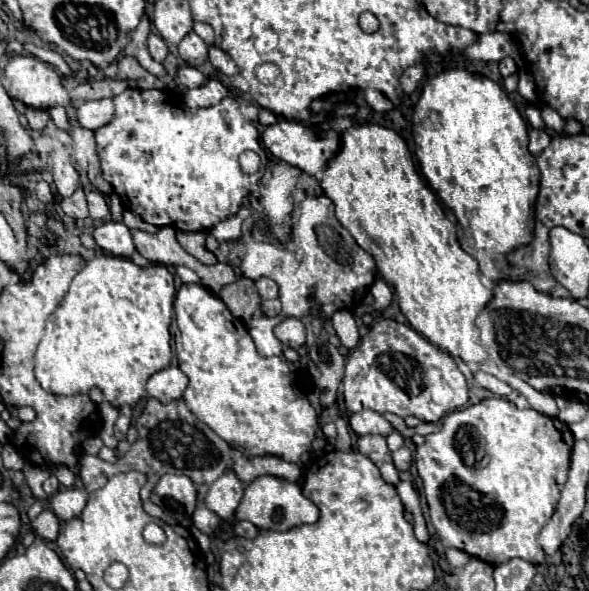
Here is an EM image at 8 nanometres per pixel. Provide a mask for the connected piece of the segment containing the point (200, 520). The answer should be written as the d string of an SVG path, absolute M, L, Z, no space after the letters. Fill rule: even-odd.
M198 506L192 520L194 520L194 526L204 534L214 534L218 530L218 526L222 524L220 516L214 514L212 510L208 510L206 506Z

